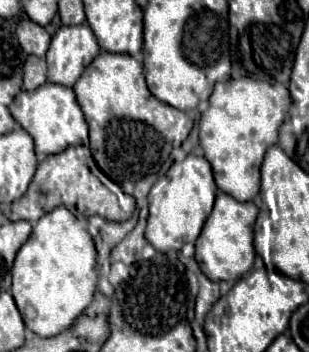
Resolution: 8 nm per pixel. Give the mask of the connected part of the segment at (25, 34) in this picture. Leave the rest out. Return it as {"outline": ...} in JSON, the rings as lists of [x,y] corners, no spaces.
{"outline":[[[23,19],[17,25],[17,41],[21,45],[21,49],[27,55],[37,55],[37,57],[45,57],[47,49],[49,49],[49,41],[51,35],[37,23],[33,23],[31,19]]]}

